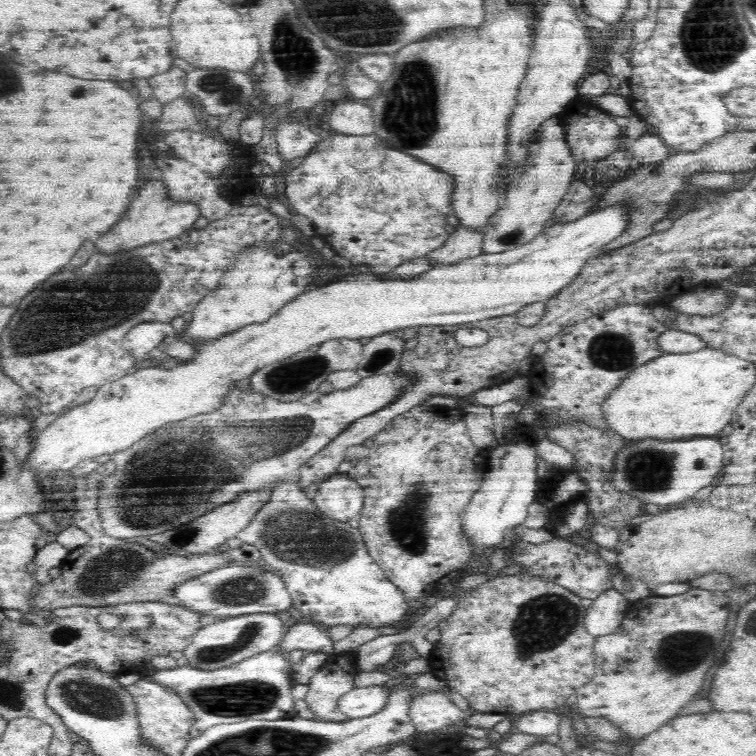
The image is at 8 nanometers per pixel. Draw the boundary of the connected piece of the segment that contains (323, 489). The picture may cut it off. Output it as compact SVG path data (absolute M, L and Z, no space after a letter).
M336 474L320 484L320 490L313 501L326 516L348 520L357 518L362 512L364 498L364 488L358 481L352 480L346 474Z

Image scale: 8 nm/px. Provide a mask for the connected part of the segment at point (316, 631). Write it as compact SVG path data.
M292 617L292 620L291 628L288 629L288 633L278 648L281 652L286 653L289 650L302 649L307 652L333 653L339 648L330 637L328 627L296 617Z

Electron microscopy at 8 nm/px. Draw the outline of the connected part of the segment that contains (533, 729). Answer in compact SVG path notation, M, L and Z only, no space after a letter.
M533 711L514 718L516 730L522 734L532 734L537 739L543 739L552 734L559 734L560 716L557 711Z

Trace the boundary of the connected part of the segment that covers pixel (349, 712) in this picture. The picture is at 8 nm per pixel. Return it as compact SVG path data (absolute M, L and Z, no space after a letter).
M355 686L338 699L338 713L348 719L376 715L386 706L387 694L388 686Z

